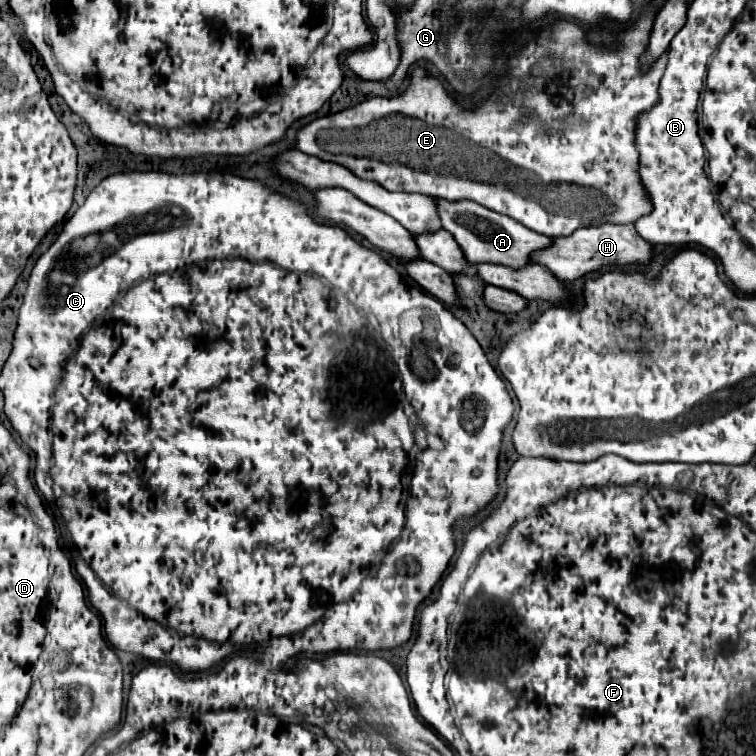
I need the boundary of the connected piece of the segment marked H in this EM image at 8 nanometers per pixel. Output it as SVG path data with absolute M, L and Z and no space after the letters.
M602 224L596 228L578 228L570 236L558 236L554 238L552 246L534 252L532 260L536 264L542 264L552 270L554 276L558 276L564 282L574 282L590 272L598 272L602 268L624 268L632 264L650 264L654 256L652 244L648 244L632 224L628 226L614 226L614 224Z

